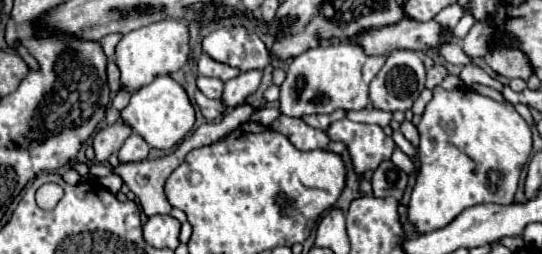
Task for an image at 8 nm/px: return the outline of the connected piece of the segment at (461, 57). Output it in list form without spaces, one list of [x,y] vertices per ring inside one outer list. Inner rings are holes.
[[[456,40],[442,44],[442,46],[440,46],[440,54],[442,54],[450,64],[462,64],[462,66],[472,64],[472,58],[462,50],[460,42],[456,42]]]

